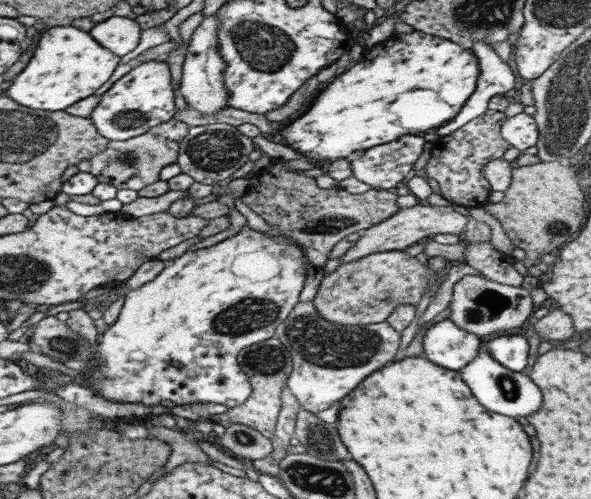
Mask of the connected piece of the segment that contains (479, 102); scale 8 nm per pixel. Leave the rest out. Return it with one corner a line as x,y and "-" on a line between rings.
479,40
471,42
471,50
478,58
479,75
475,82
475,90
469,95
465,106
459,114
445,125
432,130
437,137
448,136
467,122
482,116
487,109
487,103
496,94
502,94
515,86
515,76
507,63
503,62
491,47

